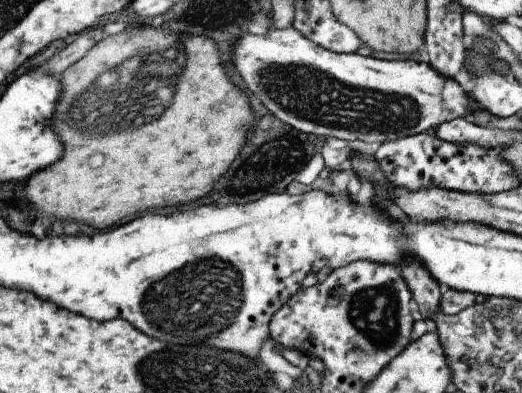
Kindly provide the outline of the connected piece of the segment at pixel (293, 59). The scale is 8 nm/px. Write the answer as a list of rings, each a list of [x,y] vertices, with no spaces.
[[[272,26],[267,34],[243,34],[233,48],[233,68],[263,106],[289,127],[346,142],[361,140],[382,144],[399,140],[426,132],[429,128],[437,129],[443,122],[464,118],[480,108],[454,79],[439,76],[427,62],[379,60],[357,53],[333,53],[314,44],[313,40],[292,27],[277,30]]]

